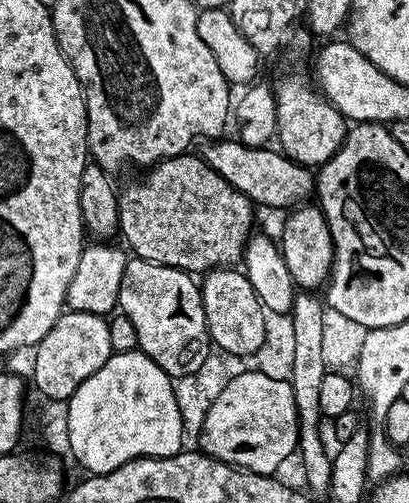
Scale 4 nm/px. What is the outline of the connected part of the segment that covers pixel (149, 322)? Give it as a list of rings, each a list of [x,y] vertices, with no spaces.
[[[138,258],[128,259],[125,274],[121,277],[119,308],[122,315],[127,316],[129,322],[133,322],[133,330],[137,330],[138,351],[153,358],[153,362],[157,362],[157,366],[161,366],[161,370],[165,370],[168,376],[178,378],[193,375],[195,371],[201,370],[202,363],[209,356],[213,345],[211,335],[207,332],[200,285],[192,273],[183,272],[179,268],[151,264]]]

